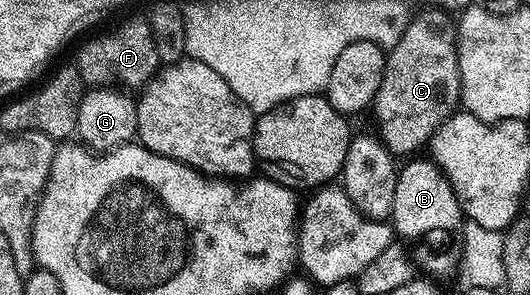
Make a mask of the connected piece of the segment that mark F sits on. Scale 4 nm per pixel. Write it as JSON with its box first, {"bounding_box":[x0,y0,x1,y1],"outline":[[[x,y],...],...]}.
{"bounding_box":[75,18,159,89],"outline":[[[148,18],[129,19],[126,23],[119,24],[114,31],[107,32],[106,35],[95,36],[90,43],[85,43],[78,49],[75,66],[77,72],[81,74],[82,84],[90,88],[110,85],[120,85],[125,89],[144,88],[159,70]]]}

